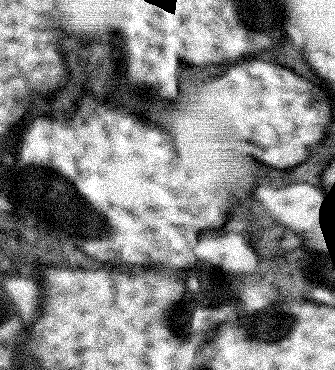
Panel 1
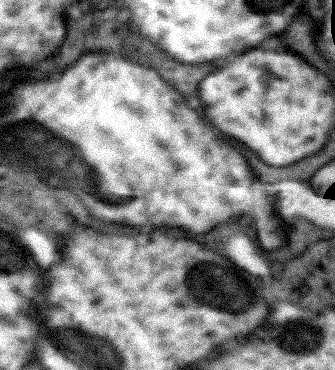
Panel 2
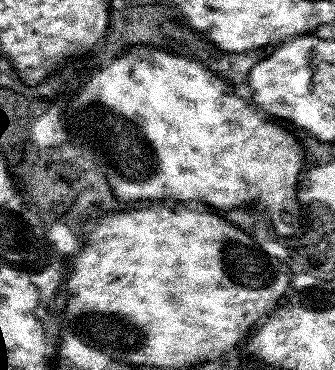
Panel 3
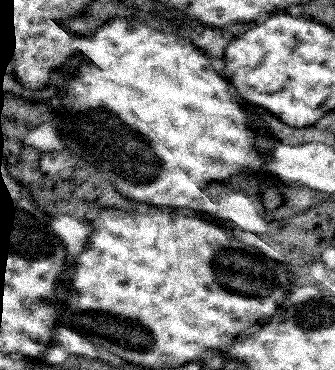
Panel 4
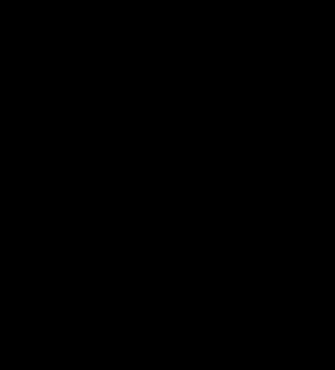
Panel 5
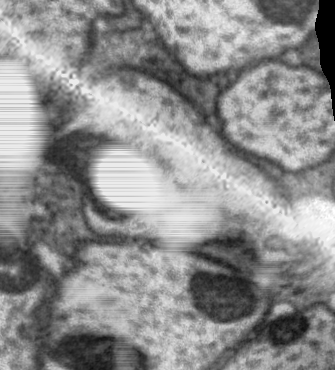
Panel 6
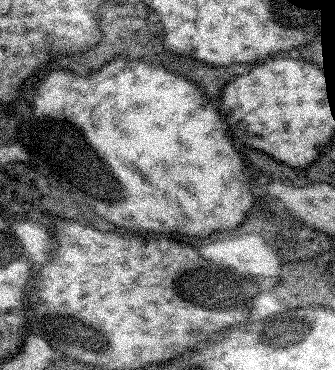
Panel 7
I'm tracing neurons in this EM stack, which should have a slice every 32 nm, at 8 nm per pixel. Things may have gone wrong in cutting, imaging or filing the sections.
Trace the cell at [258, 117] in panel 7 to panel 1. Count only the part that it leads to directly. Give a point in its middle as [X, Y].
[269, 110]

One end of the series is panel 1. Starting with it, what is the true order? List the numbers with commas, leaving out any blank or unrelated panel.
1, 7, 4, 2, 3, 6

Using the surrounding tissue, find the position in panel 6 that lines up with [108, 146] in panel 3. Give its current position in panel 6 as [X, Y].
[86, 176]

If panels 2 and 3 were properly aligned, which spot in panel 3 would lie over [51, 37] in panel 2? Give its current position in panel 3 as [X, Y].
[94, 23]

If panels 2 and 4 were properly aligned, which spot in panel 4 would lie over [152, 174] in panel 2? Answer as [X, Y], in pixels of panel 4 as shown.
[179, 134]

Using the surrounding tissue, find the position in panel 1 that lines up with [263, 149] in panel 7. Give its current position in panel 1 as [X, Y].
[254, 153]

